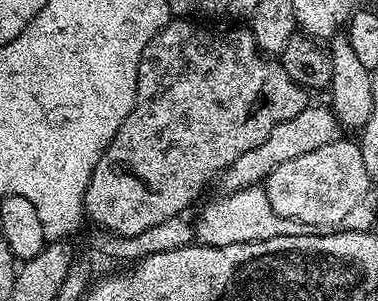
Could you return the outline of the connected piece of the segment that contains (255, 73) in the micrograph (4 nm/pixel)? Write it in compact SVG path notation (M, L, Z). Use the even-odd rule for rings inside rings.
M171 19L144 47L138 68L136 103L132 107L128 119L124 119L124 123L120 123L120 131L116 131L112 143L108 143L100 163L96 163L96 171L92 171L92 179L88 179L88 191L84 195L86 217L94 220L100 228L106 229L102 231L107 234L116 237L135 237L140 235L140 231L148 231L148 227L156 227L156 223L164 223L164 219L172 219L185 214L187 212L185 209L201 195L202 188L213 177L215 180L223 169L236 163L236 159L240 159L240 155L244 155L244 151L248 151L252 147L260 147L260 143L264 143L264 139L268 139L274 125L284 123L288 119L300 115L300 111L306 109L307 90L301 89L290 78L288 71L284 71L281 60L271 59L258 48L258 44L254 42L254 34L250 32L249 28L218 29L215 33L209 33L208 30L201 29L200 26L194 24L198 23L191 23L186 19Z

